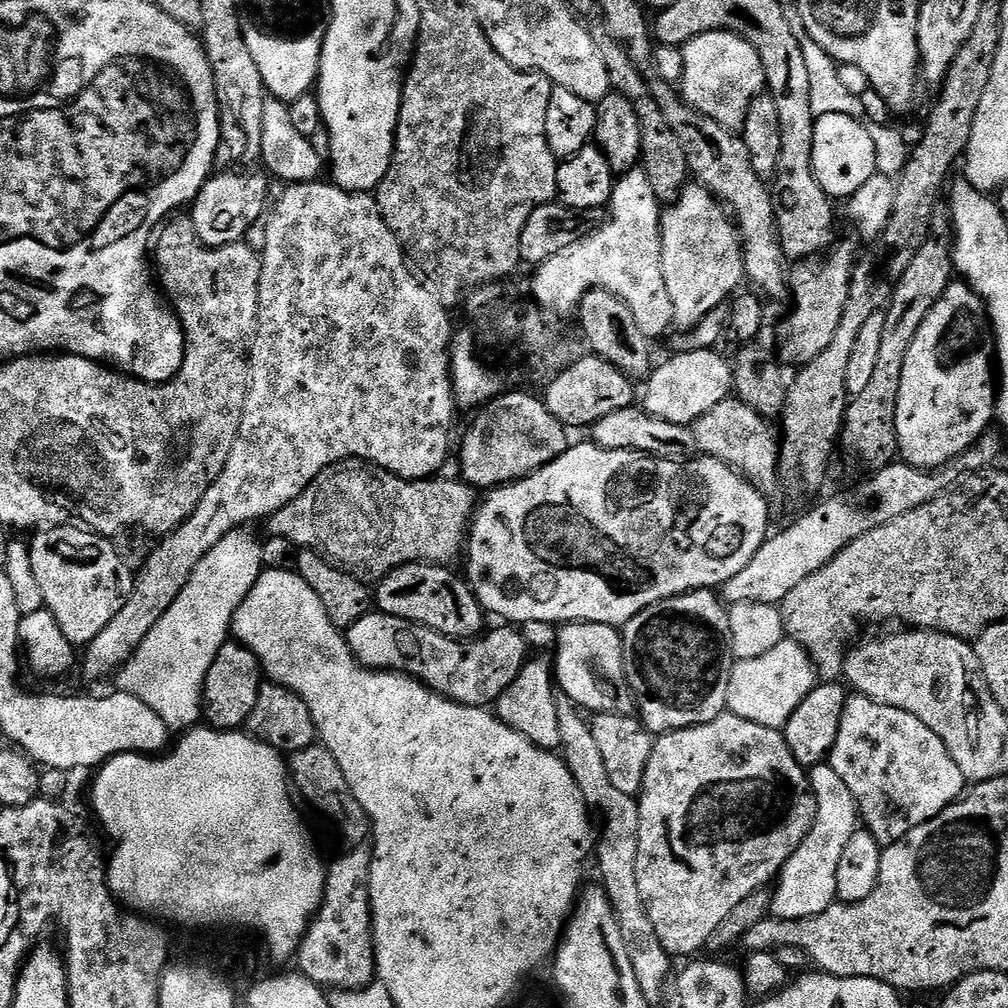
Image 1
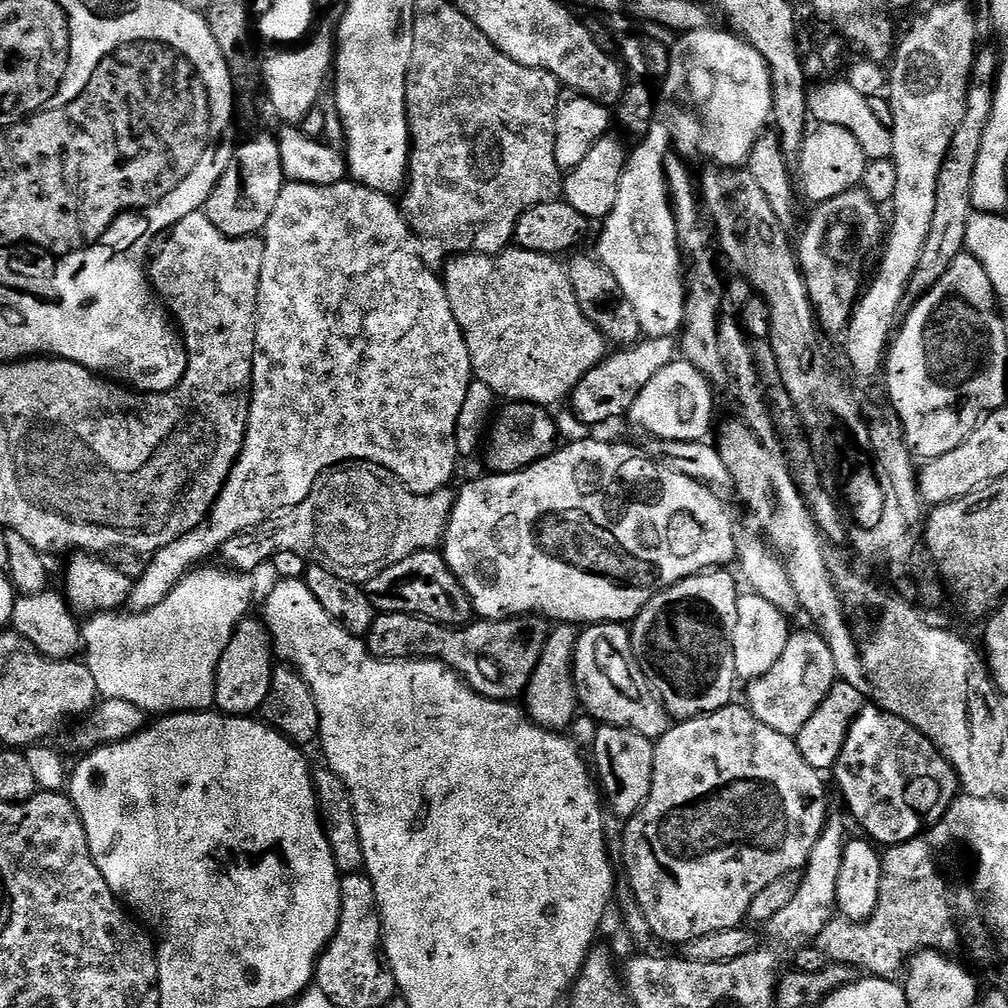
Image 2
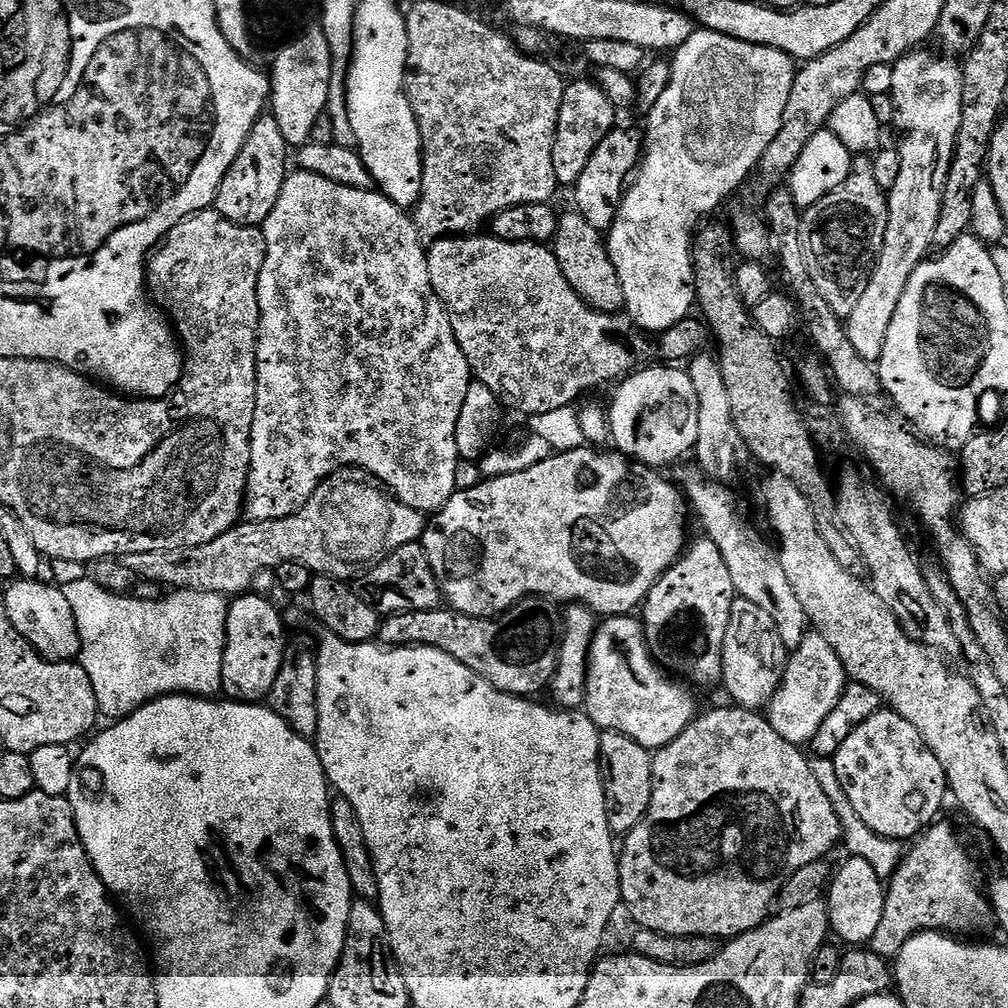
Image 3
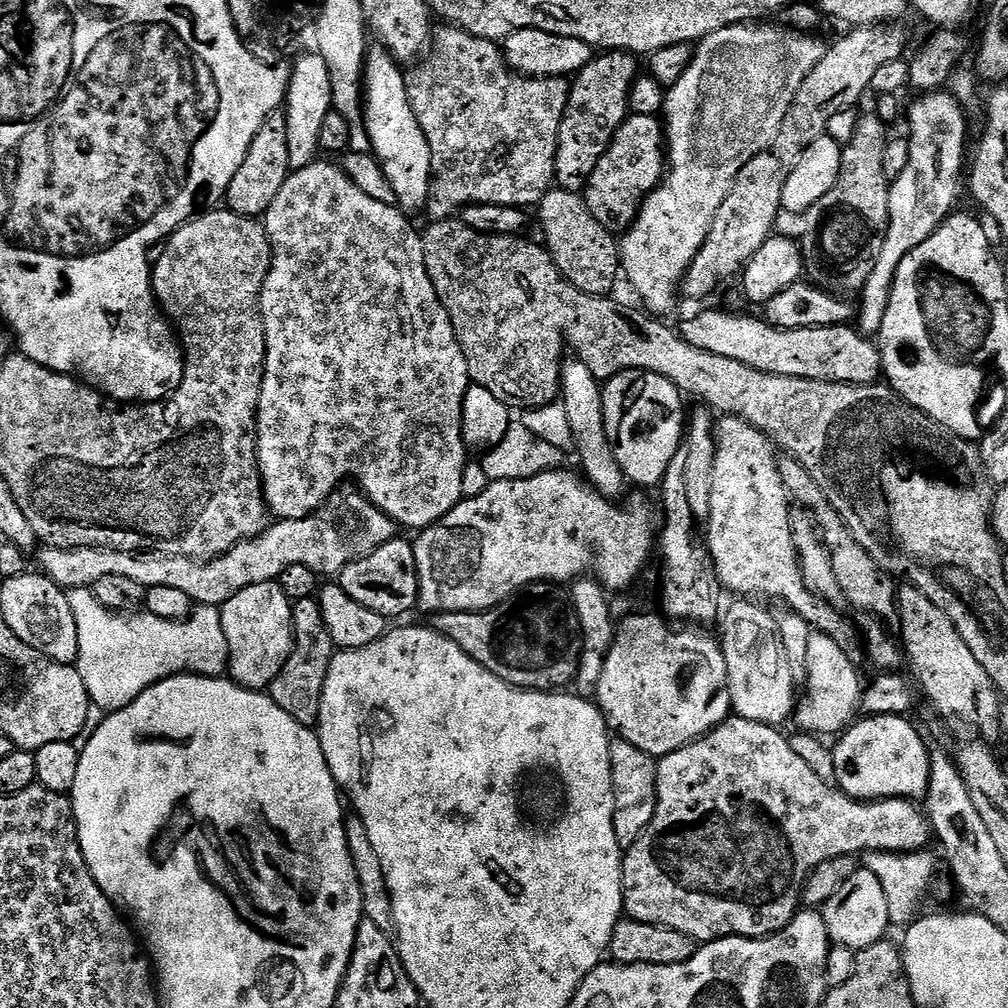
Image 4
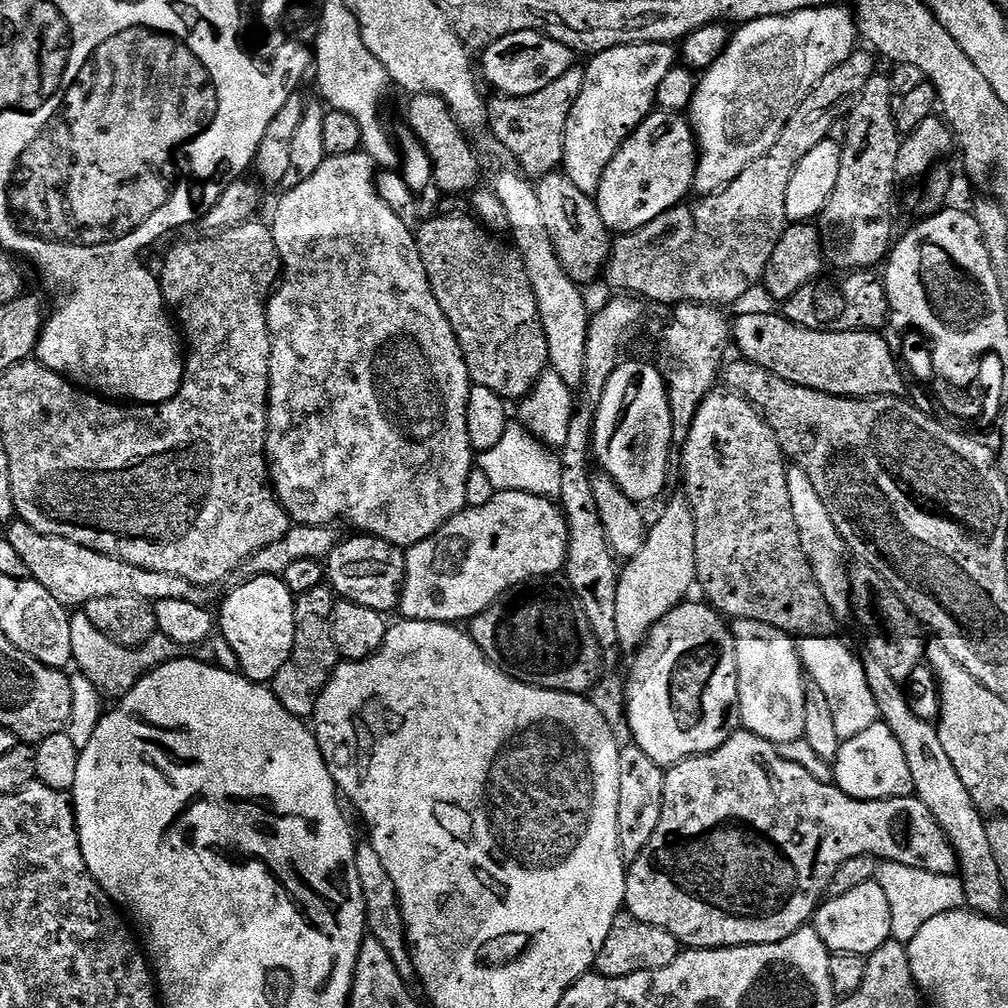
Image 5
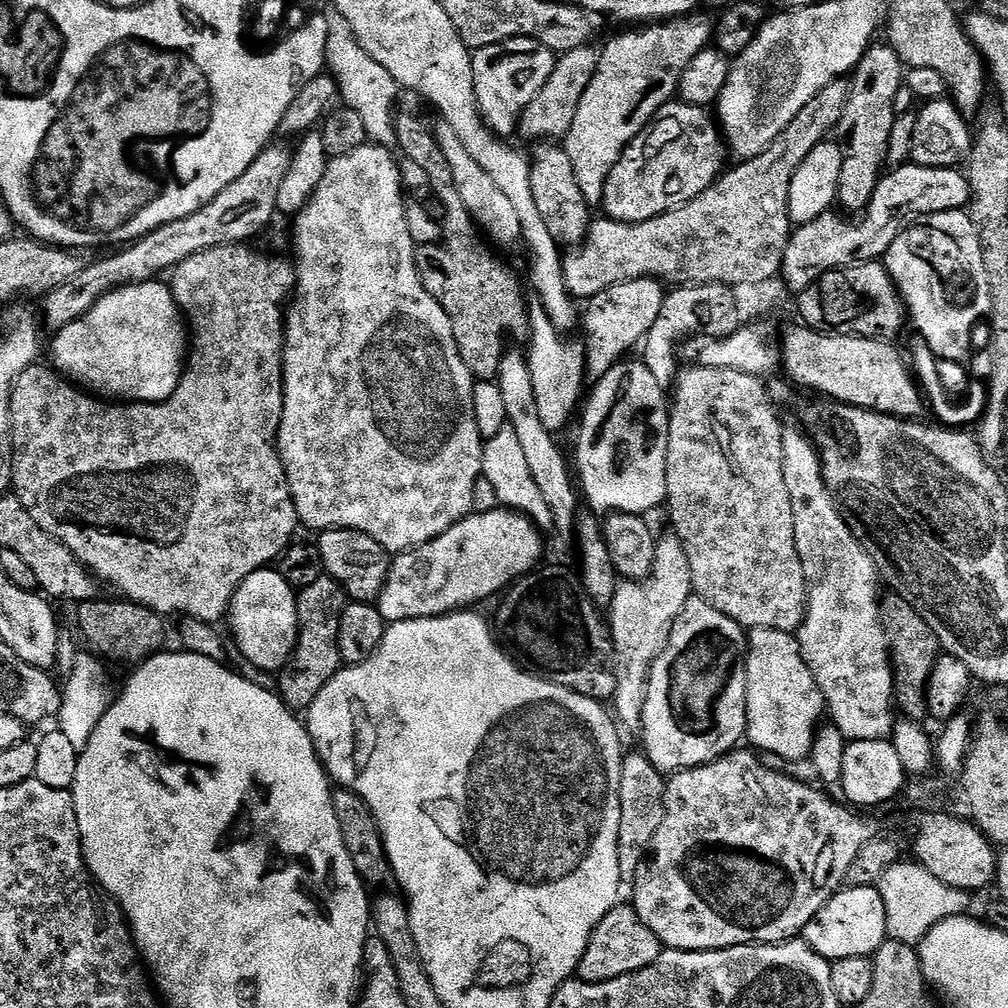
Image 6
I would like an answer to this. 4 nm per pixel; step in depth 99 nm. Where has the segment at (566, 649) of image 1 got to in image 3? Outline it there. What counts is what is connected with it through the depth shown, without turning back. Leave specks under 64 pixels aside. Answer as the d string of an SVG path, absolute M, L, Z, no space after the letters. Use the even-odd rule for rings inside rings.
M635 615L609 616L597 627L588 655L588 681L583 707L597 728L626 734L649 750L664 748L674 742L674 738L678 738L678 734L682 734L682 730L686 730L686 726L690 726L690 722L698 715L695 698L684 692L683 687L683 683L665 675L660 665L653 660L644 637L644 625Z

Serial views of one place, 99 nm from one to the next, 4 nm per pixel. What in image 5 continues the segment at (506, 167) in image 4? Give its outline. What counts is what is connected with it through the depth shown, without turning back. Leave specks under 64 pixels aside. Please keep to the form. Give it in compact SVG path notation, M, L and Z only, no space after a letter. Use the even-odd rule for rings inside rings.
M573 66L562 74L550 86L538 90L538 94L529 96L504 96L496 98L488 109L490 128L496 140L512 152L517 160L519 171L529 178L548 176L557 171L564 163L564 143L566 142L566 118L570 118L570 110L574 102L578 102L578 94L582 94L584 68ZM429 92L413 95L409 100L412 101L408 104L407 127L415 134L416 139L423 144L426 151L428 151L429 158L432 159L432 178L435 191L440 191L440 194L471 193L481 183L480 160L472 153L472 148L468 145L469 137L464 129L456 124L456 119L453 118L451 110L448 109L448 103L441 96L435 96Z

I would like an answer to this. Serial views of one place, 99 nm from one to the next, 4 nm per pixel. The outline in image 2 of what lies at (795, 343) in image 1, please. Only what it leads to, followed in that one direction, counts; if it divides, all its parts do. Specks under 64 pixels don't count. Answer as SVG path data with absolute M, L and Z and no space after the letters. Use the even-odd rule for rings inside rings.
M863 187L851 188L848 192L838 194L829 200L815 205L811 210L812 217L804 228L804 233L798 240L798 259L800 262L800 275L806 282L808 297L812 303L812 311L816 313L816 323L821 333L832 336L847 333L848 323L852 312L856 308L856 302L862 295L864 280L864 267L872 255L877 255L882 241L886 236L886 220L880 217L881 205L873 200L870 193L865 192Z

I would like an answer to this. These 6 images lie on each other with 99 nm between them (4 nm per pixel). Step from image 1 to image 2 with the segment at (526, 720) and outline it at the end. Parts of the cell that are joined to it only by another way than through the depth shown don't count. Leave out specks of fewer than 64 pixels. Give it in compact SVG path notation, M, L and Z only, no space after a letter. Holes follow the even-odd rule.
M560 624L553 627L544 643L542 658L538 658L538 666L528 683L528 689L522 697L522 708L528 719L547 732L563 733L576 720L578 701L576 698L576 679L572 677L572 659L576 653L578 632L573 625Z

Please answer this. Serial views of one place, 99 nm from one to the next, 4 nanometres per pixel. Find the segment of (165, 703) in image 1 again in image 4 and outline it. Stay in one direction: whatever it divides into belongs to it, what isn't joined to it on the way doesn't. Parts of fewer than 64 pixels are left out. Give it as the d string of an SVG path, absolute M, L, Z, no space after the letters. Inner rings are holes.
M69 588L67 594L70 610L74 610L74 623L78 626L78 658L74 666L82 674L89 701L95 707L97 704L101 713L117 712L130 706L130 702L134 702L134 698L138 698L150 686L171 676L187 674L220 678L228 671L228 647L219 607L201 604L193 607L193 612L185 620L167 620L149 610L140 610L135 614L111 612L99 604L96 595L86 588Z

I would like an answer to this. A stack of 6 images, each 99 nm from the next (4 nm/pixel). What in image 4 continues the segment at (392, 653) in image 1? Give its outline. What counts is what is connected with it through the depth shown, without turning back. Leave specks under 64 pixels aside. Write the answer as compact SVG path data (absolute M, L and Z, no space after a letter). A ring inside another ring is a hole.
M541 582L528 584L514 595L495 604L484 612L437 612L431 617L431 627L450 638L474 662L478 662L490 674L502 678L513 688L535 690L537 692L551 692L564 690L575 681L582 654L580 641L580 623L578 614L572 605L572 598L567 587L556 582Z

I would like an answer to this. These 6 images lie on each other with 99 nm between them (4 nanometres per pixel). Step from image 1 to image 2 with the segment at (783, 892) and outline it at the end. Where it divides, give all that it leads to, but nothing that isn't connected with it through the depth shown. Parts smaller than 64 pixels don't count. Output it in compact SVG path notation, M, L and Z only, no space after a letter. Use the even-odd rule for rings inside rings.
M836 818L829 819L824 826L824 833L818 838L814 850L810 854L808 864L802 870L800 885L790 898L790 904L778 910L774 918L766 926L766 932L777 936L784 944L804 946L815 941L820 931L833 919L836 908L836 891L838 890L838 870L842 870L842 854L846 835L844 836L844 824Z

